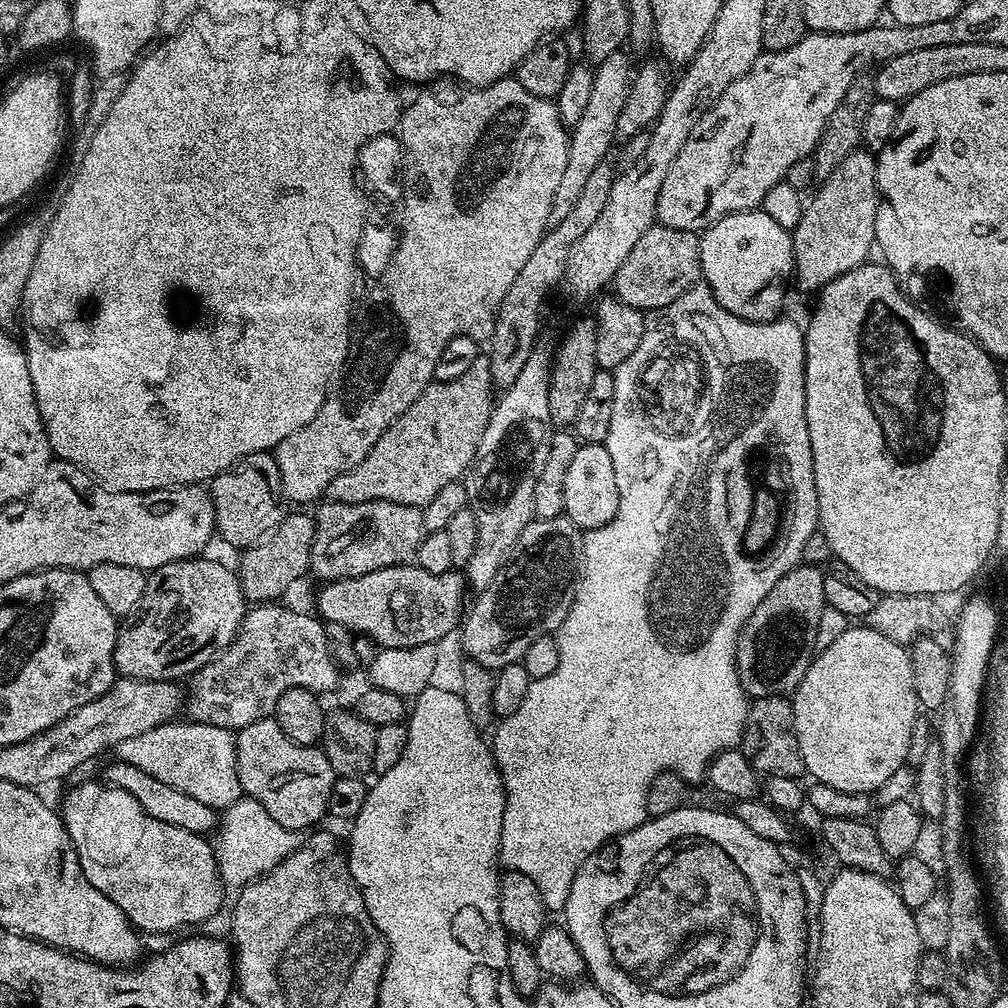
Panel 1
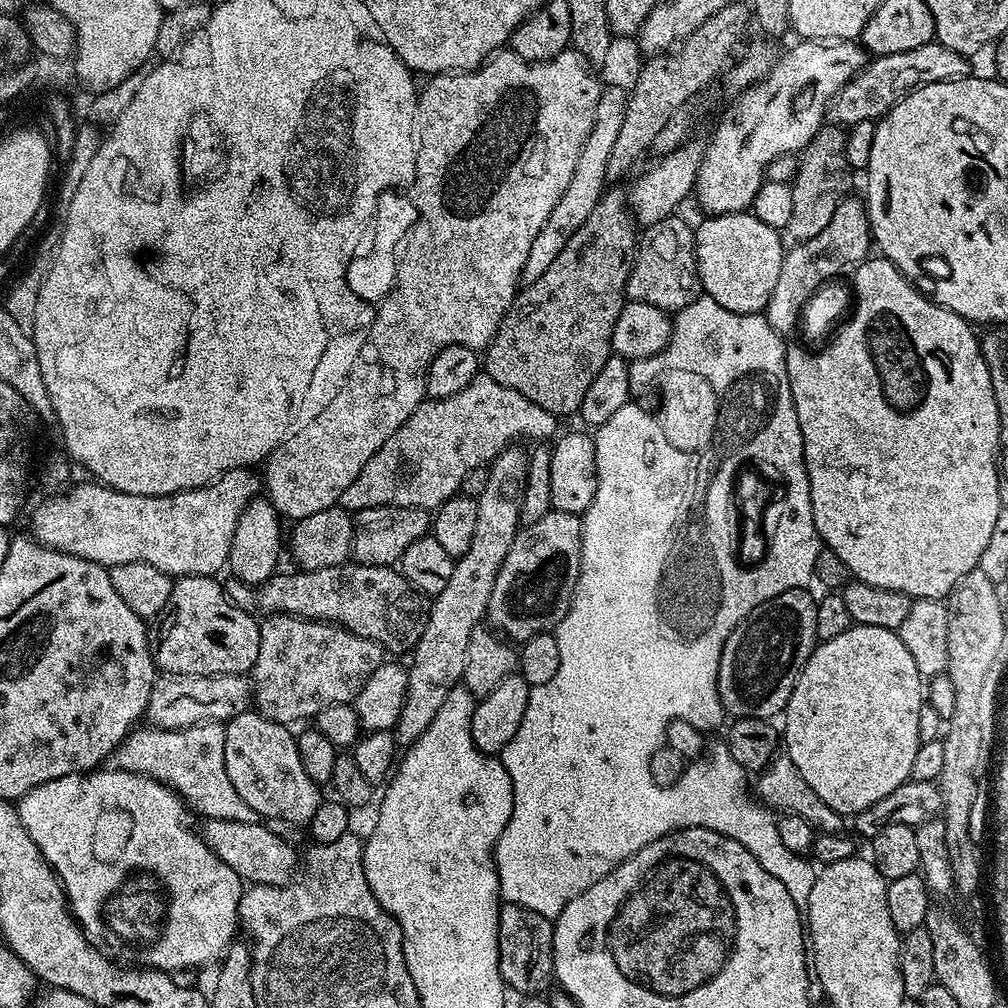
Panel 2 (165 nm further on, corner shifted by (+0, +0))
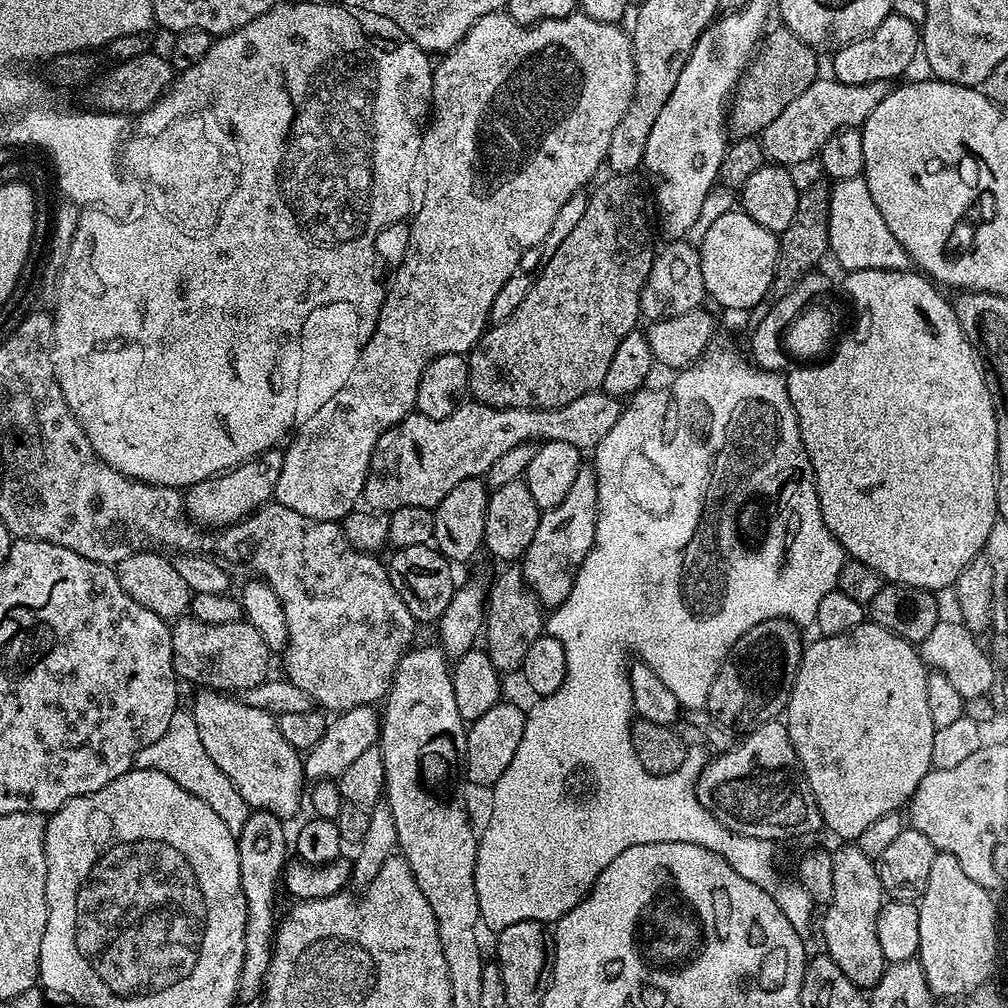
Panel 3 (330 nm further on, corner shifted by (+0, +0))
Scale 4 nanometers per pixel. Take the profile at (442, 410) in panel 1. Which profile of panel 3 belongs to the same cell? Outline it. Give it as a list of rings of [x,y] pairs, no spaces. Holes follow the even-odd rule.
[[[602,390],[582,394],[561,408],[495,408],[489,404],[465,402],[450,418],[426,418],[413,411],[382,438],[378,438],[368,477],[364,483],[363,503],[377,512],[396,512],[402,506],[436,509],[463,480],[483,477],[506,450],[531,440],[570,442],[582,450],[594,450],[618,422],[621,397]]]

